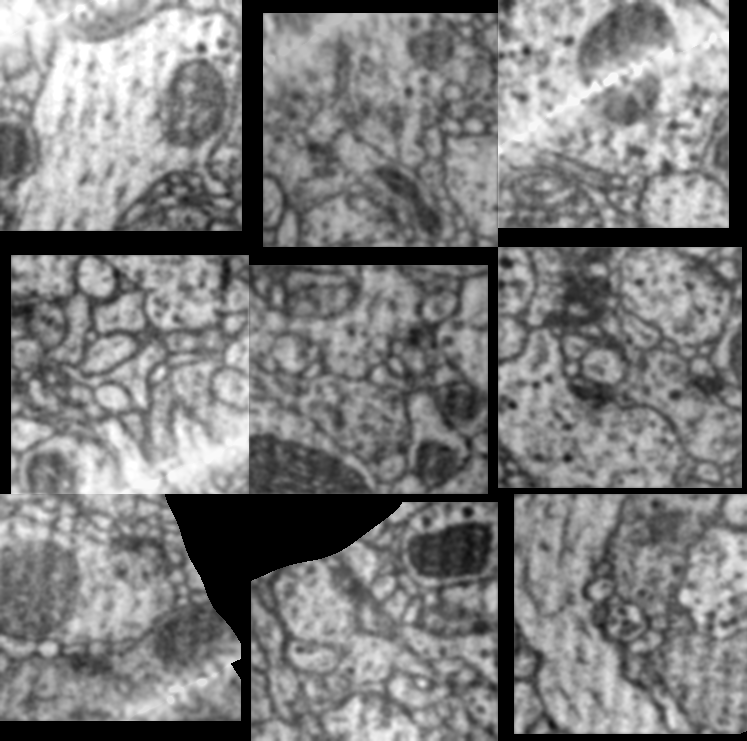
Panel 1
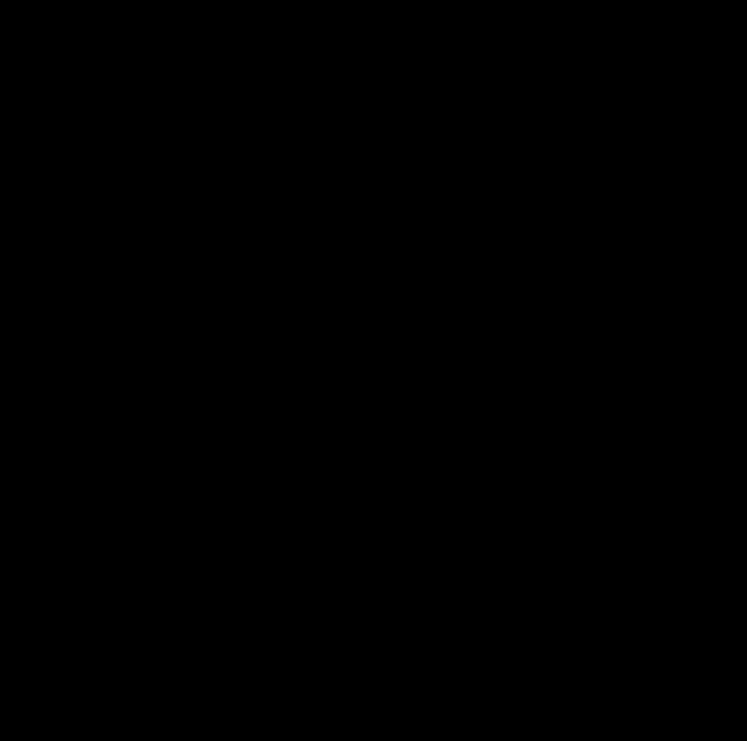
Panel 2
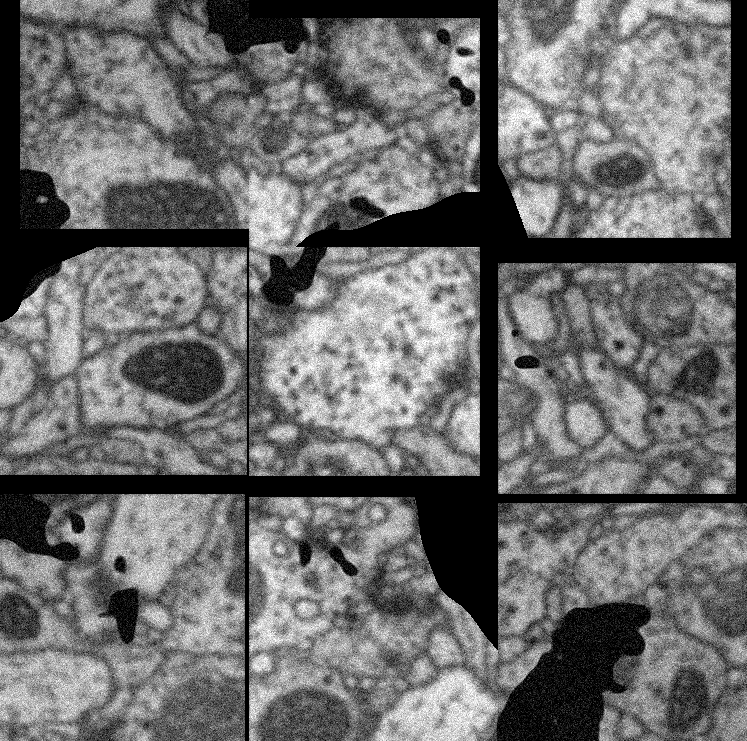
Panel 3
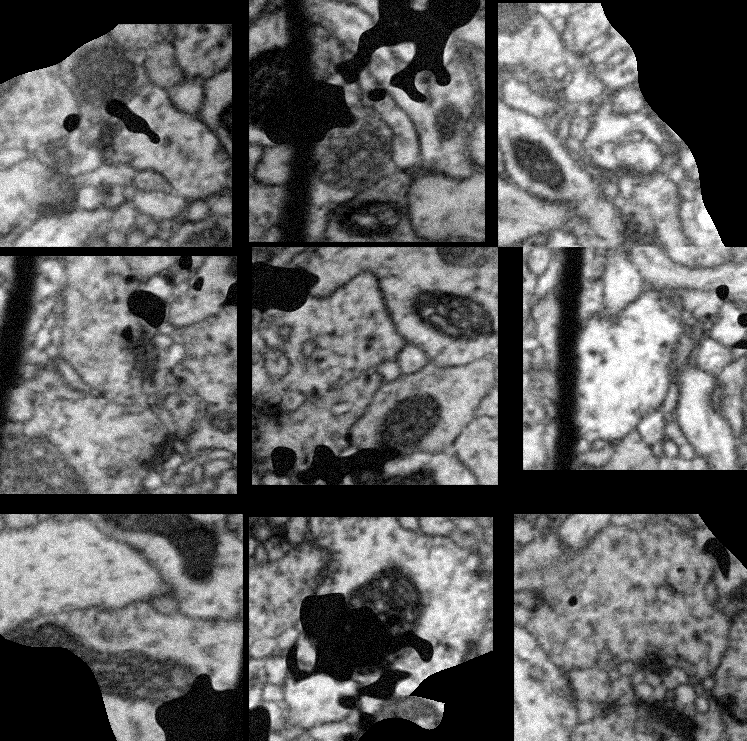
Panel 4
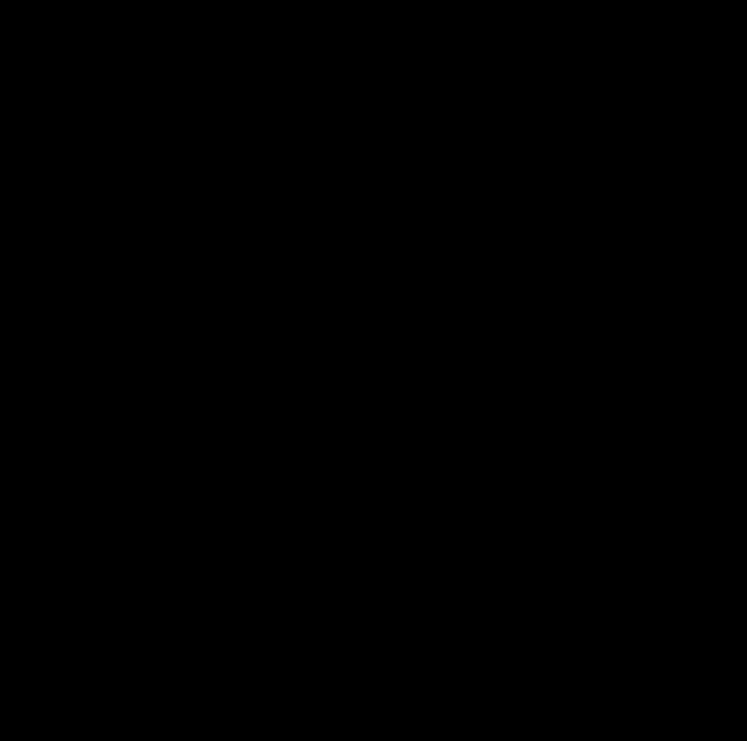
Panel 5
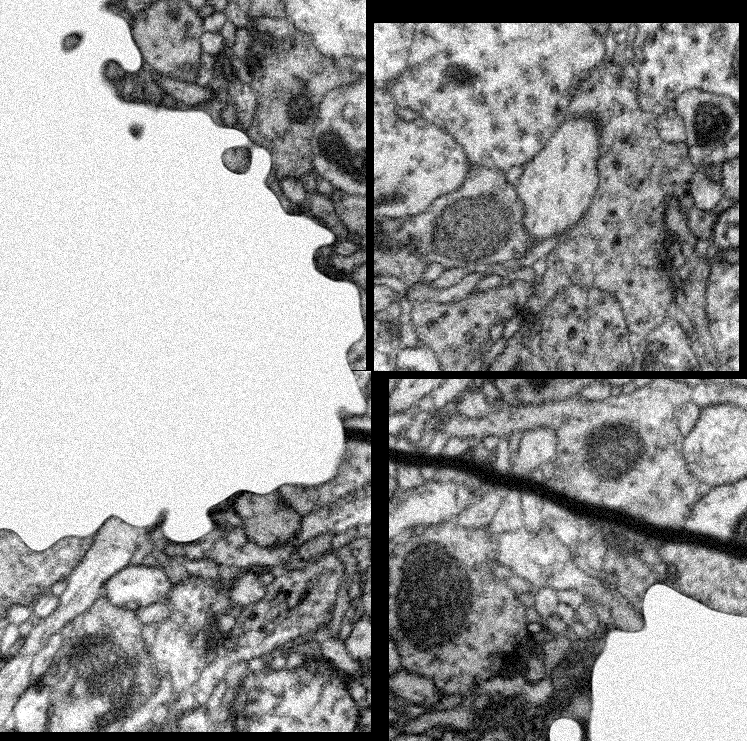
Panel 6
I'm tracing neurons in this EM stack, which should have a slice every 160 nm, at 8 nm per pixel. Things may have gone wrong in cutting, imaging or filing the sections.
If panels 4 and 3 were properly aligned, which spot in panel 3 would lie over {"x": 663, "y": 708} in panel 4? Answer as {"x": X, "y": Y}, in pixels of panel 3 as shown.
{"x": 38, "y": 155}

